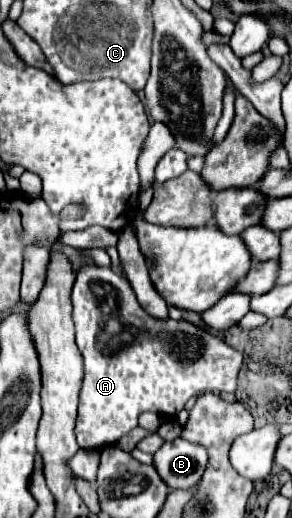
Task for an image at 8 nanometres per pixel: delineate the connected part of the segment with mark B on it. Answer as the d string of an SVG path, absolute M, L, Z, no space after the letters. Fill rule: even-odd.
M176 438L164 442L154 454L154 468L170 490L186 490L200 482L206 470L208 454L204 446Z

